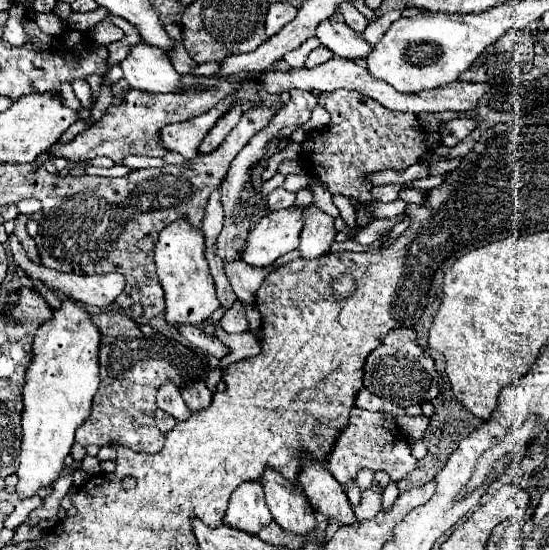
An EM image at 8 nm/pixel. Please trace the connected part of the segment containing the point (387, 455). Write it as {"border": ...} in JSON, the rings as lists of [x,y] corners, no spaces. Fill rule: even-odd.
{"border":[[[354,407],[350,411],[350,423],[338,435],[338,441],[332,449],[332,453],[328,455],[328,471],[334,475],[334,479],[342,487],[346,487],[350,481],[354,481],[358,471],[362,471],[362,469],[384,471],[390,475],[390,481],[398,483],[416,467],[416,463],[418,463],[418,459],[412,455],[410,443],[400,433],[400,427],[396,425],[394,417],[358,409],[358,407]]]}

